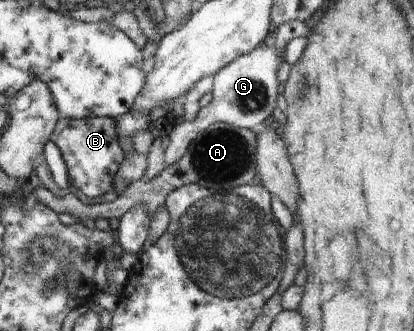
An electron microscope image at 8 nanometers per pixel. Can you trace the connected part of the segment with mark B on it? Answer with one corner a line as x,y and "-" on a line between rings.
106,116
92,118
62,117
50,140
58,145
67,168
69,186
74,186
85,198
96,198
112,190
114,175
123,160
118,142
116,121

